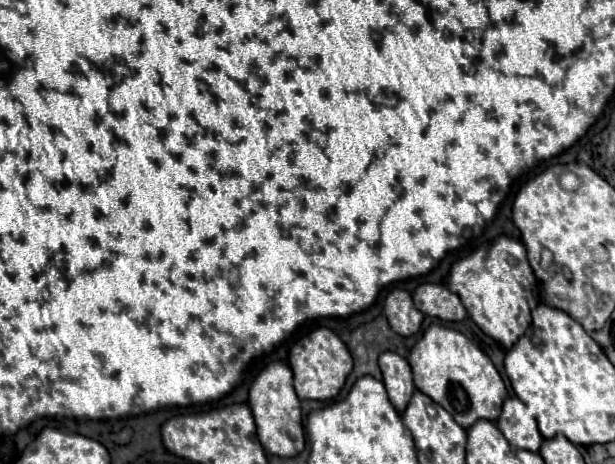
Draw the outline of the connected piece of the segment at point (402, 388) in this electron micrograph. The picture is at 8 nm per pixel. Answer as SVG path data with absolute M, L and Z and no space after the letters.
M386 351L378 359L380 371L382 371L382 381L386 385L390 403L398 413L404 413L412 393L414 393L414 381L412 381L412 371L410 365L404 357L398 353Z

